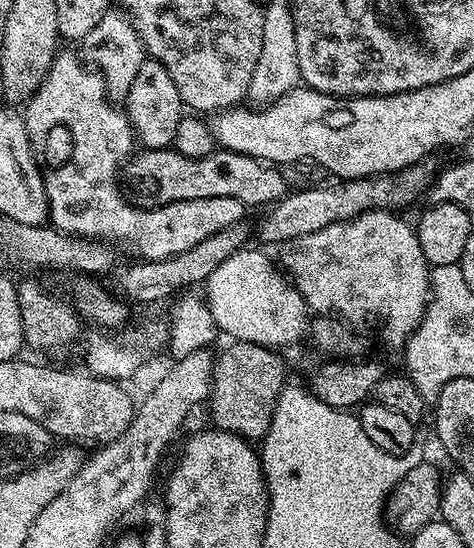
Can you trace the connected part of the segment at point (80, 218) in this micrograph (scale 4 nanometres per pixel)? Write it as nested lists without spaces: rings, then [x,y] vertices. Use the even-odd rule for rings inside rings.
[[[66,51],[59,52],[40,87],[25,102],[24,116],[30,146],[38,167],[42,170],[49,209],[48,221],[59,233],[105,241],[114,247],[122,245],[131,253],[131,258],[155,261],[180,255],[180,251],[196,247],[196,243],[208,239],[208,235],[216,235],[224,231],[224,227],[232,227],[243,220],[242,215],[246,213],[246,209],[240,199],[192,199],[145,210],[141,214],[142,225],[138,225],[139,206],[128,200],[120,184],[120,174],[136,149],[134,129],[125,112],[110,100],[102,74],[97,69],[88,67],[81,56],[74,54],[73,57]]]

